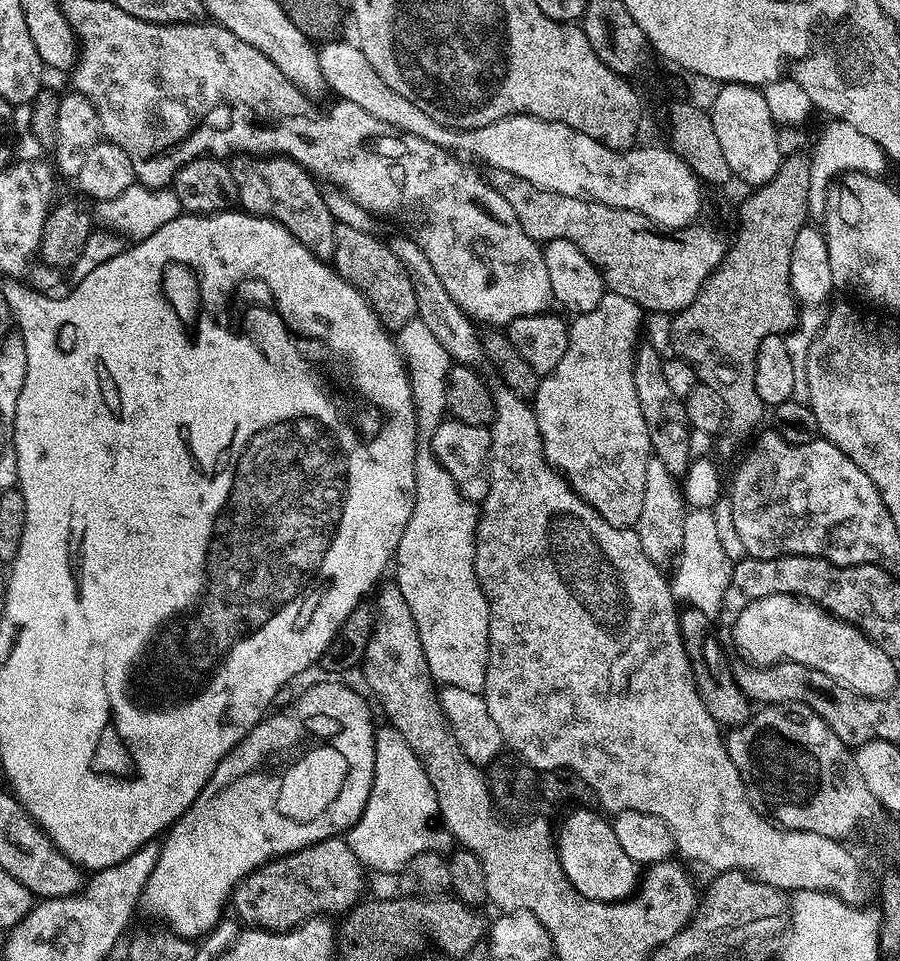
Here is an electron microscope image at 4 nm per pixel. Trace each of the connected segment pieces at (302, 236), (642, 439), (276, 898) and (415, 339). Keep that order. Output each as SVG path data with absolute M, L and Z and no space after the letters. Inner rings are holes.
M236 154L231 157L230 167L234 182L238 182L239 207L243 211L280 223L320 260L333 259L337 222L323 201L323 191L316 186L312 173L288 156L275 154Z
M605 291L594 310L579 313L573 319L576 321L571 321L566 354L562 354L562 362L558 362L556 369L541 379L534 397L545 460L591 508L594 502L586 494L596 496L596 500L600 498L598 488L594 490L596 474L612 472L610 488L640 488L642 470L646 470L653 455L646 418L642 418L642 406L638 406L638 392L634 390L632 369L640 316L641 308L630 298ZM620 470L628 474L624 480L616 476Z
M332 836L255 868L237 884L230 904L236 907L235 915L241 921L249 920L249 925L265 930L287 930L313 916L332 914L328 912L344 914L355 908L361 899L364 875L366 869L354 850L350 850L347 839Z
M414 319L395 333L394 339L404 358L404 366L408 370L408 381L412 387L412 401L416 407L416 457L414 458L414 486L416 501L410 514L410 522L406 522L406 530L396 547L394 564L396 576L394 583L402 590L402 598L406 598L406 606L410 606L410 614L418 626L418 638L422 642L422 650L426 654L428 672L433 681L441 685L462 686L462 690L483 693L486 682L486 662L488 661L488 603L484 591L476 577L474 558L476 557L476 522L478 508L473 501L465 498L458 490L456 480L446 474L446 466L438 462L434 454L432 439L434 430L446 419L446 378L454 361L446 354L442 342L434 335L434 330L426 326L426 322ZM472 620L480 624L476 632L480 636L468 636L472 632Z

